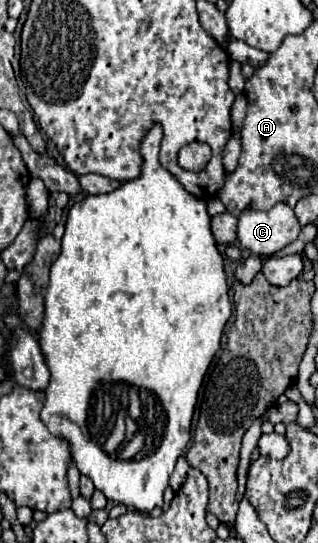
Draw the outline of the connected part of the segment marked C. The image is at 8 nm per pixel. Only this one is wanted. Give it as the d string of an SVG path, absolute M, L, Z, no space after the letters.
M284 202L277 203L267 212L245 210L239 216L239 242L241 248L255 256L271 256L273 252L291 244L301 232L293 208Z

